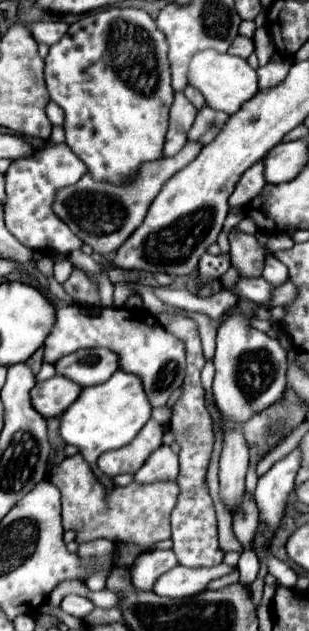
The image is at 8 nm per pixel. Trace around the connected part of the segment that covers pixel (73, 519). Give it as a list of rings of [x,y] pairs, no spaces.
[[[76,454],[52,466],[48,482],[62,494],[62,524],[64,530],[76,532],[78,544],[106,538],[114,544],[136,544],[150,550],[154,544],[170,538],[170,512],[180,494],[176,480],[156,480],[152,484],[130,482],[128,486],[106,488],[82,456]]]

